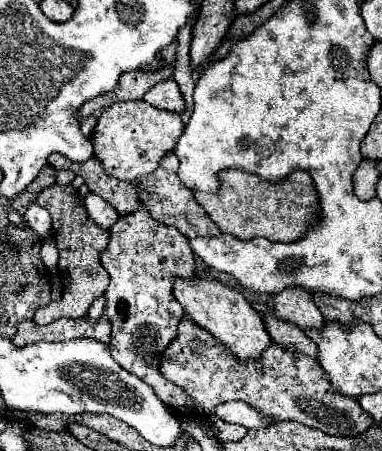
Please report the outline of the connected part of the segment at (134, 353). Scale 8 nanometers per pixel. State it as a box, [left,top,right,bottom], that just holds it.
[100,208,196,410]

